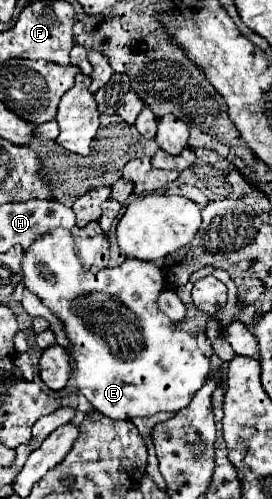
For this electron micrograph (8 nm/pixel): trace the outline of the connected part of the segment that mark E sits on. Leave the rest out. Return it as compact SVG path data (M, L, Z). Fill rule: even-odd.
M54 230L50 232L50 236L42 236L42 240L36 240L34 246L30 246L26 252L24 252L24 260L22 260L22 272L24 272L24 286L28 290L32 290L62 322L64 322L64 330L70 338L70 344L72 344L72 354L76 358L76 386L78 390L90 400L90 404L94 406L94 410L102 412L104 416L112 418L112 420L132 420L132 418L138 418L138 416L154 416L158 412L176 412L178 408L184 408L186 404L190 404L190 400L194 398L194 394L200 390L200 386L206 382L208 378L208 372L210 372L210 360L198 350L196 346L196 336L190 336L188 332L182 332L182 330L176 330L174 328L174 322L162 314L158 310L158 304L156 304L156 298L160 294L160 290L164 288L164 276L160 272L160 268L152 262L144 262L144 260L138 260L138 258L126 258L120 266L116 268L104 268L96 274L88 272L82 268L80 260L76 258L74 250L74 240L72 240L72 234L66 232L66 230Z

